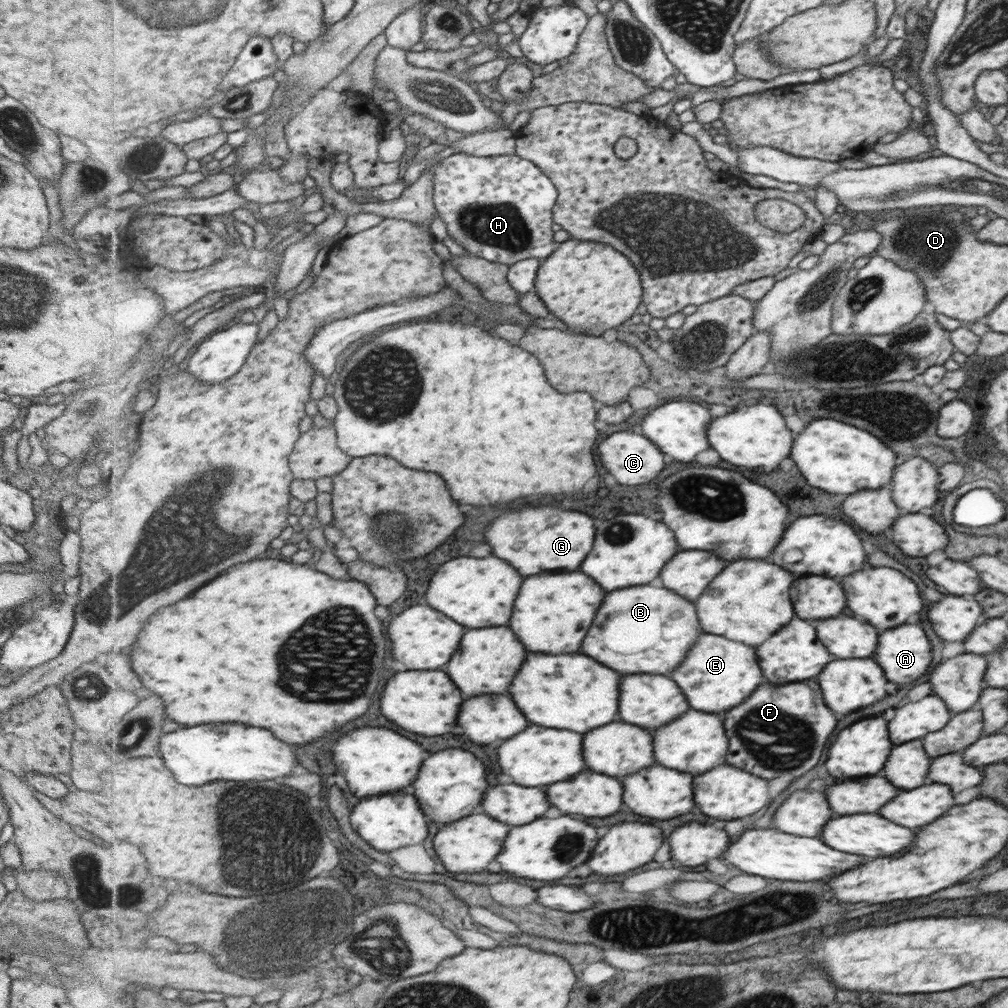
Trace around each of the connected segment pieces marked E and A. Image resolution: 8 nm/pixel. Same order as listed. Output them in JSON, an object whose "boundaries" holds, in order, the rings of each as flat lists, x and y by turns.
{"boundaries":[[[703,634,701,642,697,642,697,650,689,654,689,662,685,662,685,666,673,674,673,680,685,690,685,694,689,694,689,704,695,710,721,714,723,710,729,712,743,704,765,682,765,676,753,646,745,646,715,634]],[[901,624,880,632,881,642,878,642,877,648,881,650,873,654,873,660,881,664,881,668,885,668,889,682,903,686,914,682,928,670,931,665,932,644,917,624]]]}

